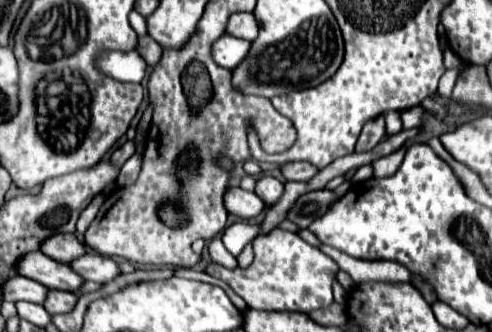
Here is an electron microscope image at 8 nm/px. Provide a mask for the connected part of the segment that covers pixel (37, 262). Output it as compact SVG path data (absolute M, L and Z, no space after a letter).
M29 252L25 258L21 258L19 274L27 276L31 280L39 280L43 286L51 290L67 290L81 296L81 286L85 284L85 278L73 272L69 264L61 264L57 260L51 260L43 252Z

